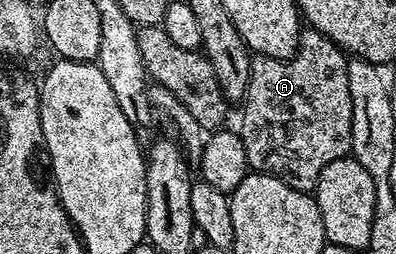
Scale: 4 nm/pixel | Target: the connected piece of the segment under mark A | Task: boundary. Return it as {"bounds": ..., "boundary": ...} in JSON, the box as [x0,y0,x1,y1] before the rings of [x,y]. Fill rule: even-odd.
{"bounds":[240,28,352,192],"boundary":[[[313,28],[303,29],[299,33],[298,49],[295,50],[291,58],[269,58],[267,54],[251,57],[246,97],[240,106],[240,109],[242,109],[240,133],[242,143],[244,144],[244,152],[246,153],[246,164],[251,171],[259,174],[270,174],[273,178],[278,178],[292,188],[310,192],[317,187],[320,180],[320,172],[324,172],[324,168],[328,168],[328,164],[332,164],[332,160],[340,160],[350,154],[350,141],[352,140],[352,92],[348,92],[347,61],[347,55],[336,43],[328,40],[328,36],[324,36],[320,31]]]}

